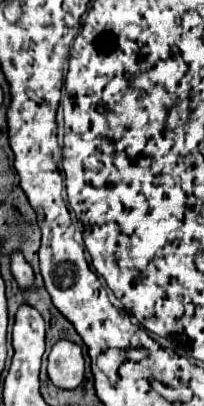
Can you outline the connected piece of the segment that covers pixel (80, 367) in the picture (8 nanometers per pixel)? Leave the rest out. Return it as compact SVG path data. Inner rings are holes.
M58 341L48 355L48 377L60 389L76 389L84 381L84 355L80 345Z

